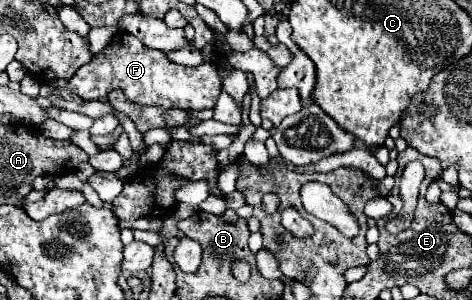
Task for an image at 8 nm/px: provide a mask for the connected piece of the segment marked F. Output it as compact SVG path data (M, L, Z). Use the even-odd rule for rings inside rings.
M116 34L116 38L112 38L110 44L88 64L80 66L68 82L68 90L84 100L98 100L114 88L120 88L132 102L142 106L202 110L214 108L220 96L222 80L218 76L216 64L212 62L204 62L194 68L178 66L170 62L164 52L146 48L138 38L130 34Z

